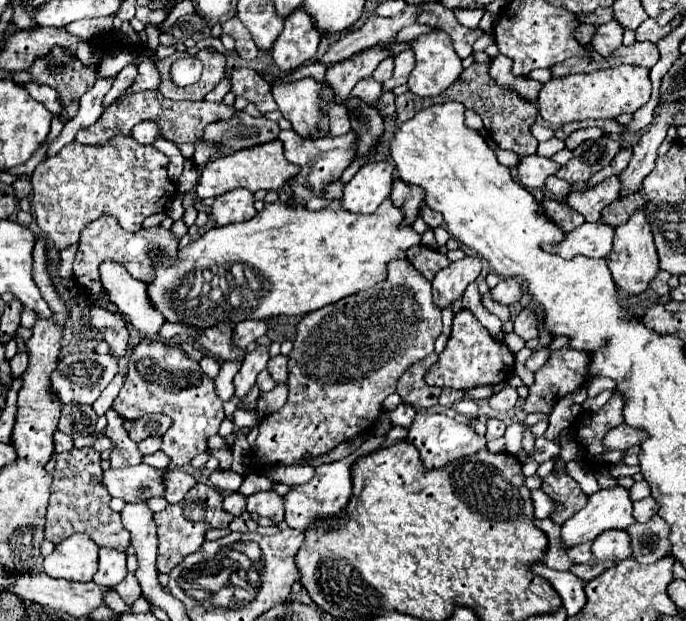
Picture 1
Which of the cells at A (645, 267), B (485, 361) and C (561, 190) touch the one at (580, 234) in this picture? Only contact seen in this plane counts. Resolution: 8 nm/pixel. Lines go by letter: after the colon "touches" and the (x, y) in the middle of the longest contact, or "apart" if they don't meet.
A: touches (612, 242)
B: apart
C: apart

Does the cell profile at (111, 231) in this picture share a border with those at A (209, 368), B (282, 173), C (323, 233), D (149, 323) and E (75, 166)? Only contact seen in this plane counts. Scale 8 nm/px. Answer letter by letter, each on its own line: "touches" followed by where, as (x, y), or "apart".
A: apart
B: apart
C: touches (154, 267)
D: touches (125, 270)
E: touches (104, 215)

